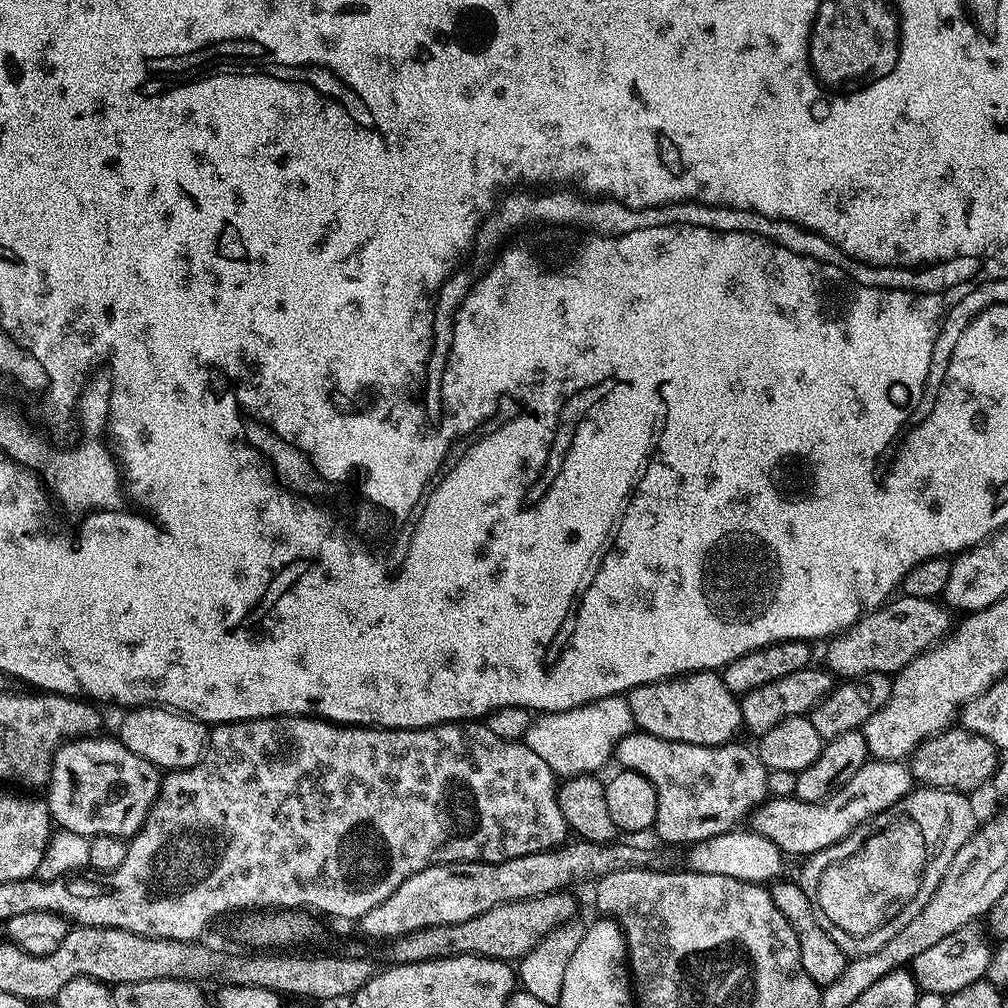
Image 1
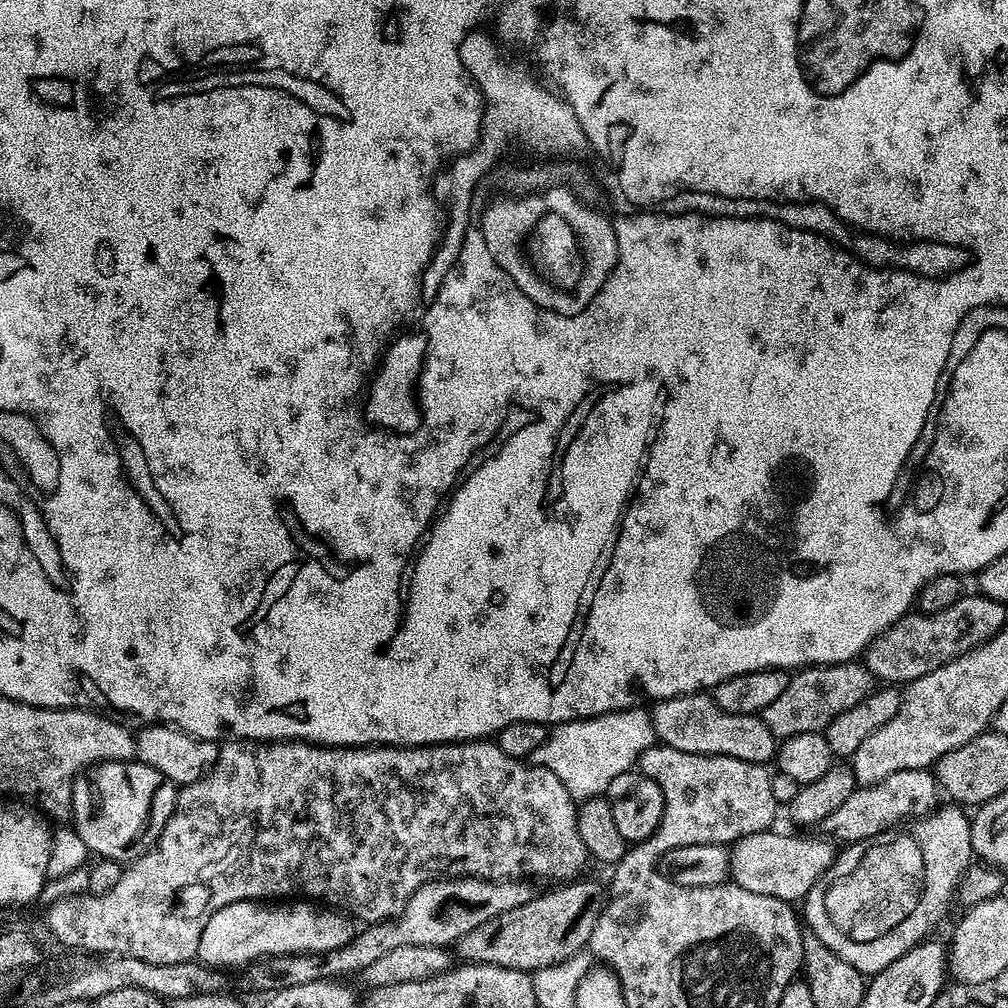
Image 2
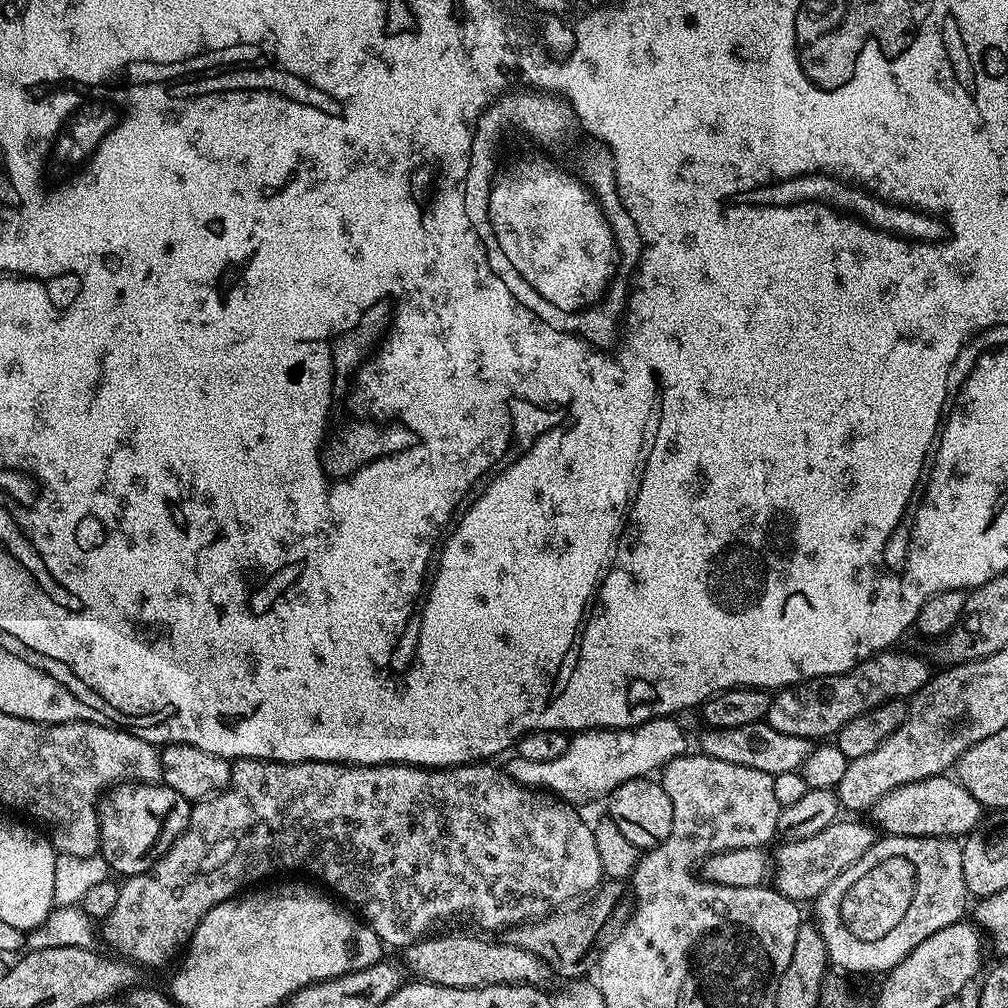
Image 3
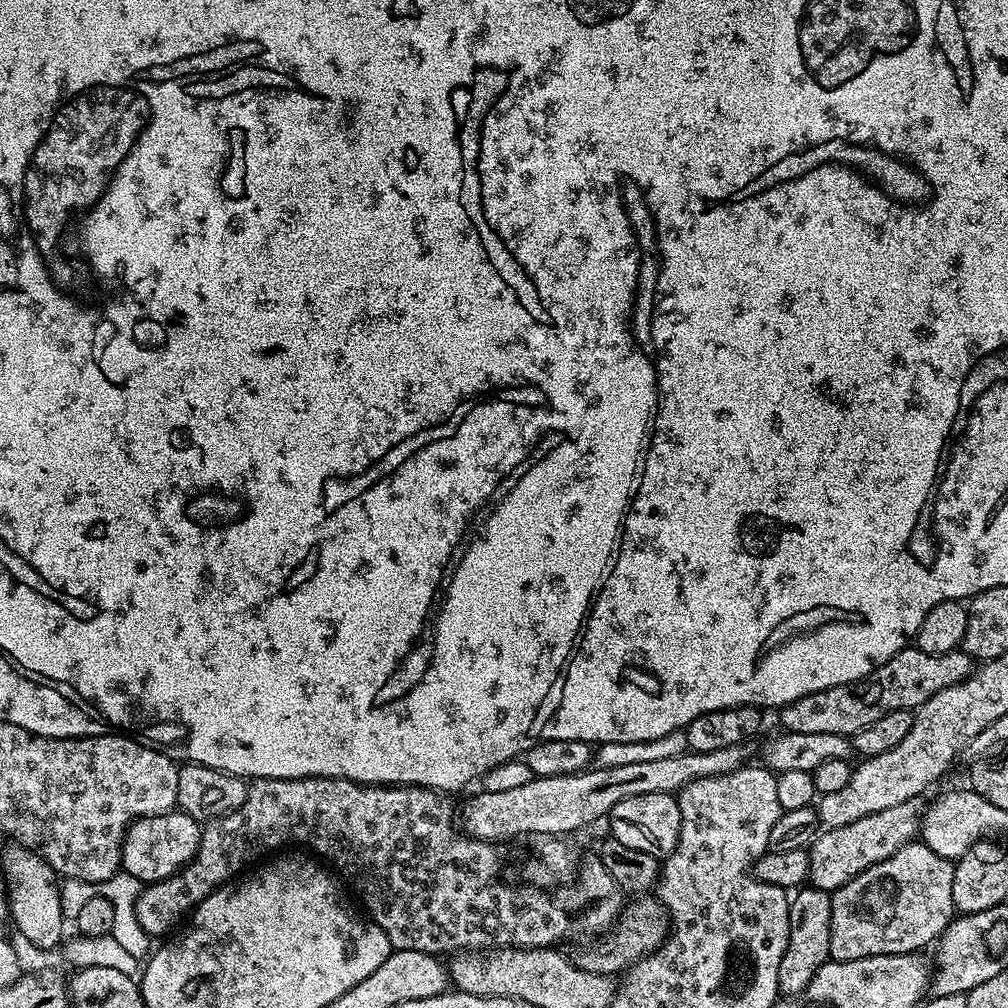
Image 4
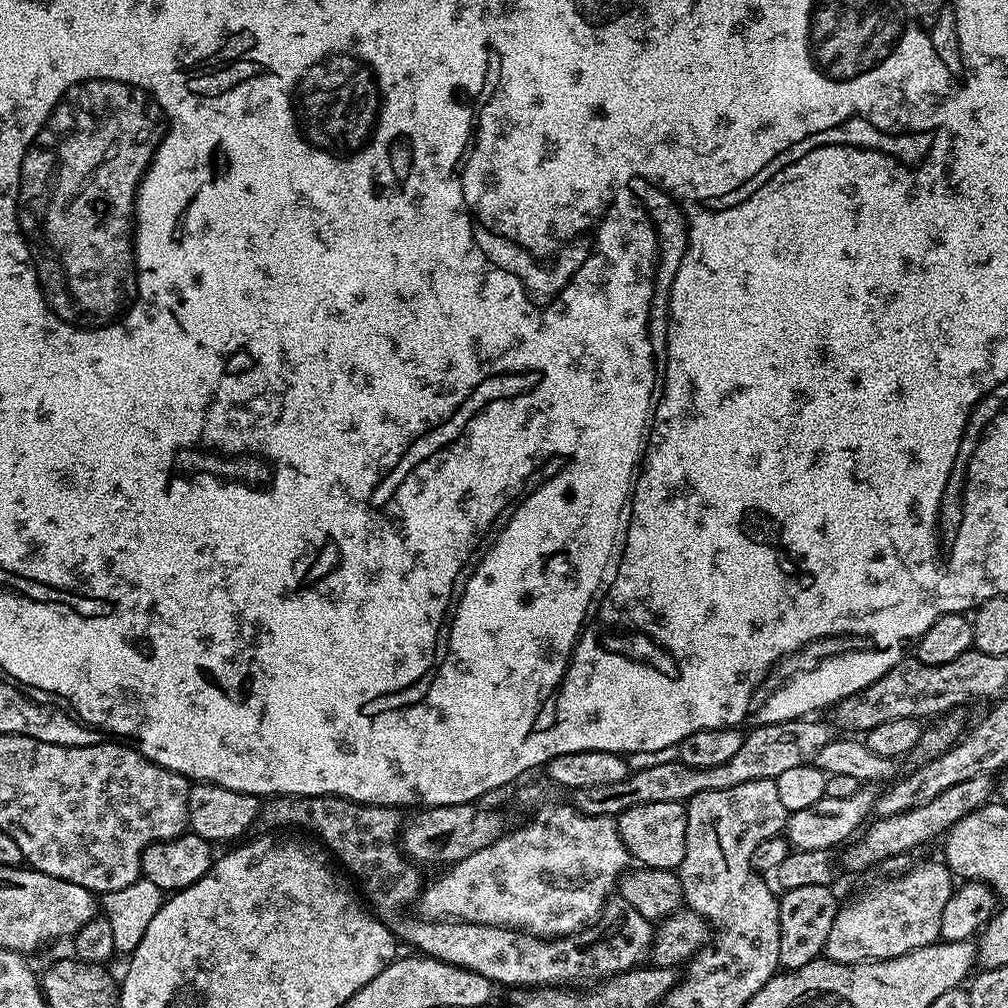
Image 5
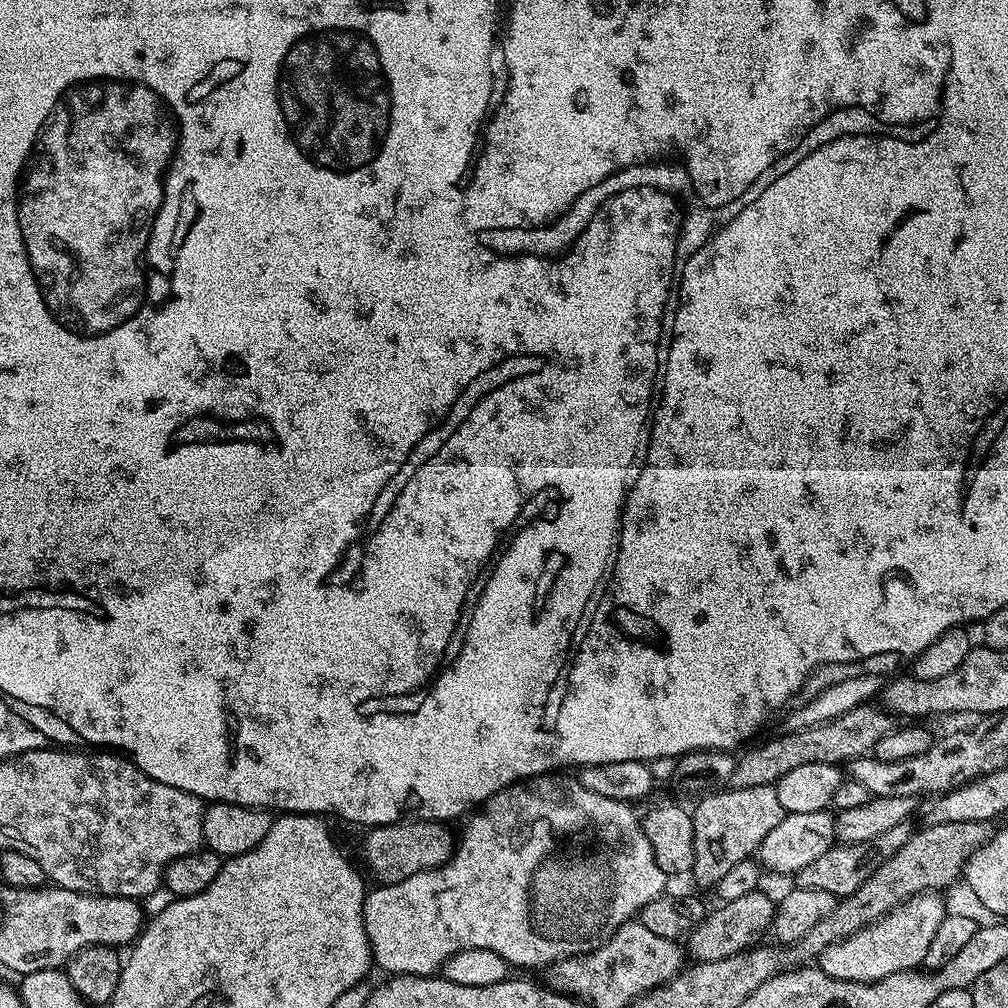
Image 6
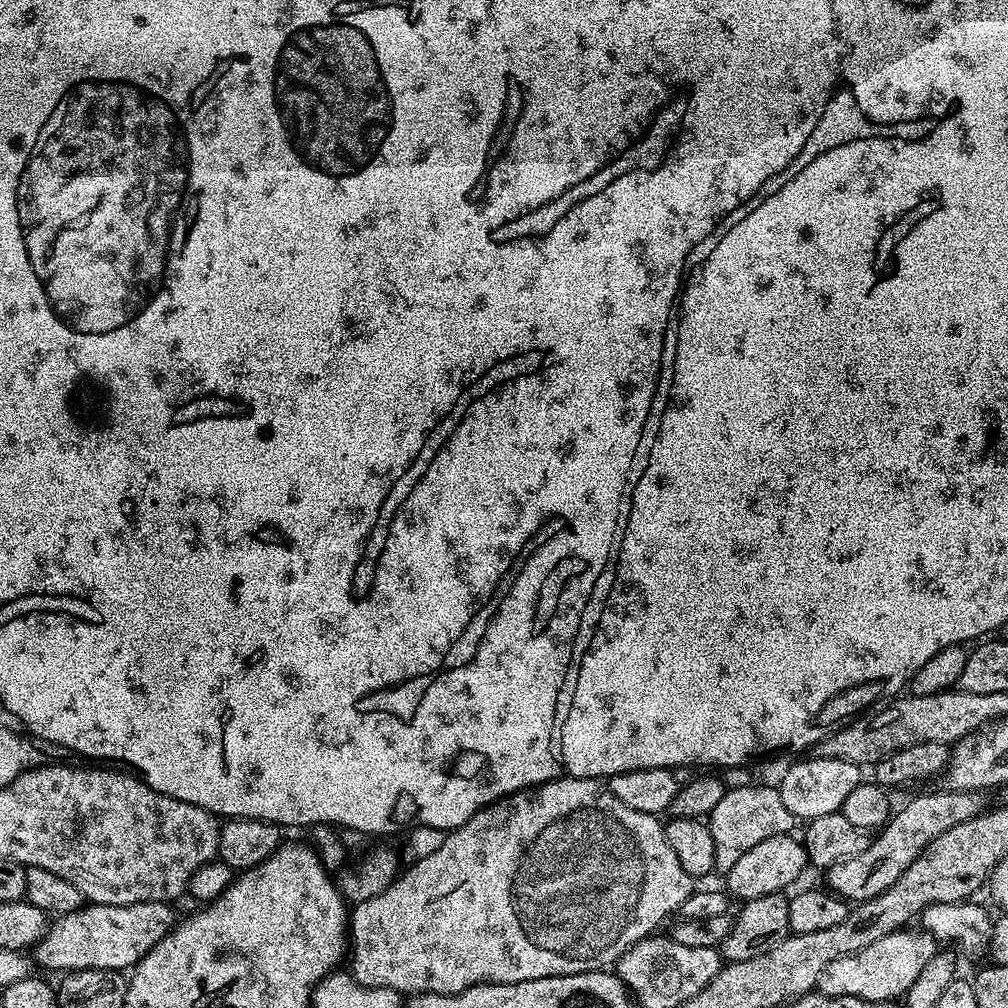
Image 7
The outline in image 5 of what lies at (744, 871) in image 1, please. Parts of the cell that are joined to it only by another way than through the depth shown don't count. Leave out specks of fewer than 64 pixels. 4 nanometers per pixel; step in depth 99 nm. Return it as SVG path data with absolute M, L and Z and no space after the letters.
M985 774L978 778L970 778L967 782L958 782L958 786L950 786L950 790L942 790L942 794L938 794L924 806L914 806L914 810L902 810L902 814L873 819L859 833L858 838L853 839L843 849L844 864L852 872L864 872L875 864L876 867L883 865L884 861L889 860L891 856L910 854L914 848L928 843L935 836L943 837L949 828L953 828L962 818L966 818L966 814L989 803L993 796L993 777Z

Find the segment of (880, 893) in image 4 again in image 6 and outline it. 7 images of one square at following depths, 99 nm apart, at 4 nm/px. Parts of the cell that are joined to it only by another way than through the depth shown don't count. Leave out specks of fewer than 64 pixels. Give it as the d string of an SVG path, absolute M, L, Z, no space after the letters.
M939 891L918 894L904 904L900 904L894 910L890 910L885 916L878 918L870 926L850 934L844 940L839 940L830 946L826 946L826 950L818 958L819 968L826 974L830 974L832 978L842 978L843 980L862 982L863 984L881 980L890 974L919 969L926 958L926 950L930 950L930 941L934 939L934 934L938 930L938 926L942 926L946 915L944 900L940 896L943 895Z

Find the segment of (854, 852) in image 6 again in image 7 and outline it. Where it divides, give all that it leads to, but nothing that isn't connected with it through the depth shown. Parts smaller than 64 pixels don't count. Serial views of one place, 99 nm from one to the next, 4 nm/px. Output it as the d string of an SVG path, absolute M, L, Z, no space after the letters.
M924 792L913 800L893 811L889 821L871 837L870 843L862 854L854 854L854 858L846 858L826 870L827 887L837 896L849 901L869 900L894 886L902 874L906 874L910 862L918 858L938 838L938 834L946 834L958 822L966 822L970 818L985 811L986 798L984 792Z

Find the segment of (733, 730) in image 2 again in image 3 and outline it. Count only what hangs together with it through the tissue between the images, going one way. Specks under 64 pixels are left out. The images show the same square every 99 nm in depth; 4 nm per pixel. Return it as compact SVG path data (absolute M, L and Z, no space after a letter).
M761 722L750 726L704 730L700 736L699 751L722 762L734 762L734 766L750 766L774 777L799 770L806 758L810 758L813 747L811 740L798 738L795 734L782 734L767 722Z

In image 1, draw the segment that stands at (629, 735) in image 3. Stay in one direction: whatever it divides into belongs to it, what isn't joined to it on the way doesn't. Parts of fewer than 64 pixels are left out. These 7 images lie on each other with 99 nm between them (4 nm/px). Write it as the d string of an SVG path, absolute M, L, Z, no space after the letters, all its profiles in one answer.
M607 696L605 700L595 700L586 706L578 706L574 710L566 712L543 713L533 719L531 729L527 731L524 742L528 748L542 758L553 773L560 778L573 776L591 776L599 773L599 768L604 768L615 757L616 747L622 738L626 738L636 728L634 714L630 712L630 706L624 696Z

